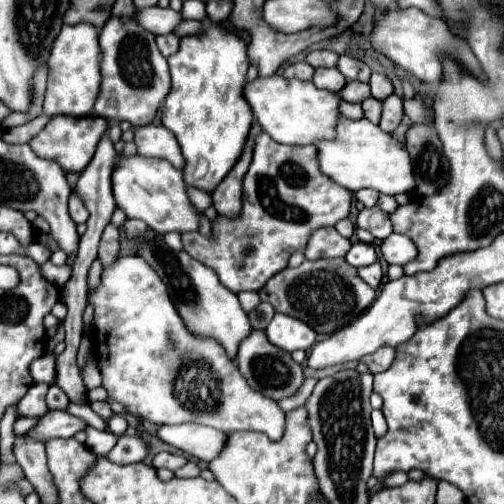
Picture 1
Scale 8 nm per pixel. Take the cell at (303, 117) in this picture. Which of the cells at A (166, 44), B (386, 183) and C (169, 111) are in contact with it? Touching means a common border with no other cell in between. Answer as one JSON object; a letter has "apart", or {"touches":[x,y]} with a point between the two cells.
{"A":"apart","B":{"touches":[335,133]},"C":{"touches":[247,102]}}

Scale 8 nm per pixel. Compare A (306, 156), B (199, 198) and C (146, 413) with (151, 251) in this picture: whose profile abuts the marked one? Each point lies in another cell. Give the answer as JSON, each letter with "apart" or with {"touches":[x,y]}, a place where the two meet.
{"A":{"touches":[212,270]},"B":"apart","C":{"touches":[177,310]}}

